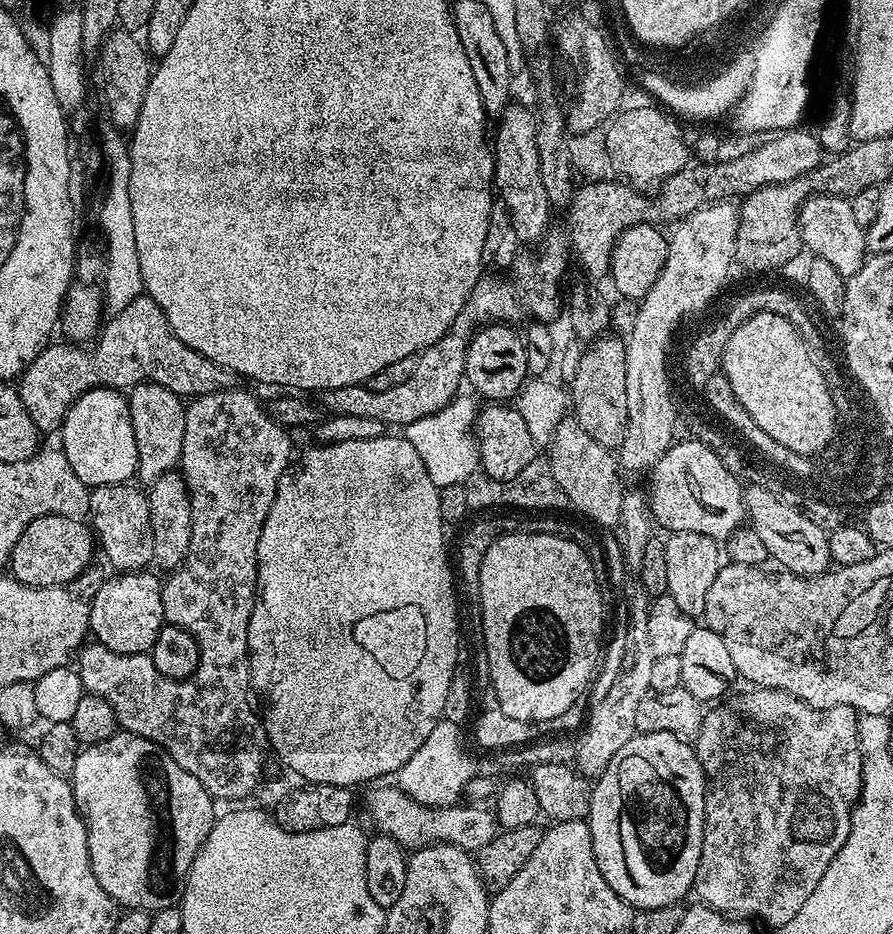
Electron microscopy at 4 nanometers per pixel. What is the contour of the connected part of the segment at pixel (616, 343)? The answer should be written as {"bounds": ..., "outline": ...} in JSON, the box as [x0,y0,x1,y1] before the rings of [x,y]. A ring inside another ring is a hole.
{"bounds":[570,334,627,449],"outline":[[[605,334],[595,342],[589,343],[588,348],[580,356],[576,369],[572,372],[572,392],[570,388],[570,408],[574,413],[576,421],[598,442],[601,449],[619,449],[623,442],[624,429],[627,426],[626,410],[626,350],[625,341],[615,334]]]}

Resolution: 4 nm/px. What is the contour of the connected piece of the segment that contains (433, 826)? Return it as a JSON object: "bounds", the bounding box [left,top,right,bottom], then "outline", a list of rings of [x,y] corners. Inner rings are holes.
{"bounds":[364,782,498,854],"outline":[[[388,782],[369,787],[369,792],[364,796],[364,804],[368,807],[369,818],[380,827],[377,829],[385,836],[392,836],[402,849],[415,850],[431,844],[453,844],[469,854],[475,854],[482,846],[494,842],[498,825],[495,811],[491,807],[429,806],[407,796],[403,787],[395,787],[391,788]]]}

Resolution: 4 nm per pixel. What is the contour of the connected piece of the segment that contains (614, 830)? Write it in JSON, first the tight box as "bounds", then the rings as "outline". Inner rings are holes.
{"bounds":[586,732,704,909],"outline":[[[641,732],[630,738],[614,758],[610,758],[610,766],[602,775],[595,777],[592,785],[592,801],[586,817],[588,829],[592,835],[594,846],[594,858],[598,862],[598,870],[602,870],[602,878],[606,878],[609,886],[633,909],[661,908],[667,904],[679,905],[680,899],[687,892],[693,891],[696,875],[698,874],[698,862],[702,858],[702,838],[704,837],[704,771],[696,757],[695,747],[689,741],[679,740],[674,734],[665,732]]]}

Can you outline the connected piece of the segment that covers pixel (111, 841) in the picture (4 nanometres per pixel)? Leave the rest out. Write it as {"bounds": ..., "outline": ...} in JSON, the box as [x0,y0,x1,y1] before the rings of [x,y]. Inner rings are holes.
{"bounds":[70,730,218,910],"outline":[[[118,730],[102,742],[81,747],[78,762],[74,762],[70,783],[76,809],[80,811],[80,816],[84,820],[85,826],[88,827],[88,853],[94,870],[94,878],[98,878],[102,890],[106,890],[106,894],[110,894],[110,898],[115,900],[117,905],[128,910],[155,910],[179,905],[187,885],[188,875],[192,872],[194,858],[199,854],[200,847],[206,842],[210,830],[216,825],[218,815],[217,805],[211,794],[202,786],[202,782],[198,782],[198,778],[194,778],[194,774],[182,770],[182,766],[178,766],[178,762],[174,762],[174,758],[170,758],[170,754],[166,754],[154,742],[141,736],[135,736],[132,732]]]}

